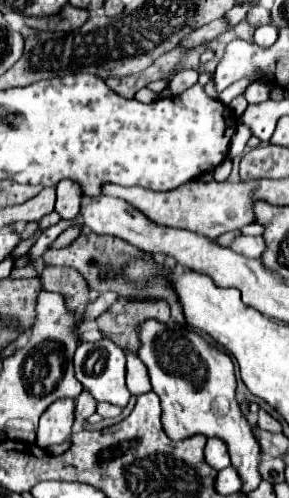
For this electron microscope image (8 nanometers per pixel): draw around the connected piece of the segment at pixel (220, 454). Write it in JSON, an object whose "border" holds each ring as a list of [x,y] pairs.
{"border":[[[207,438],[205,460],[215,470],[221,470],[221,468],[229,466],[231,462],[229,462],[229,454],[227,454],[227,444],[221,438]]]}

